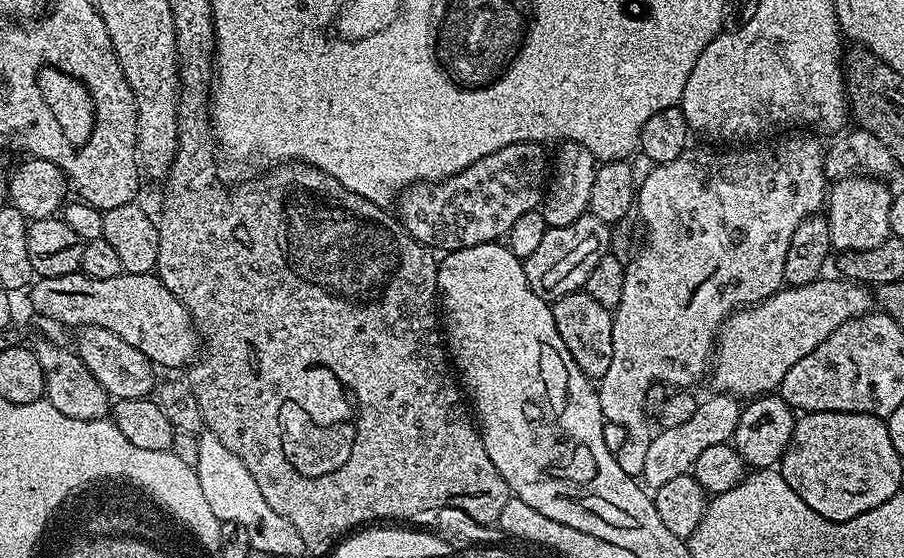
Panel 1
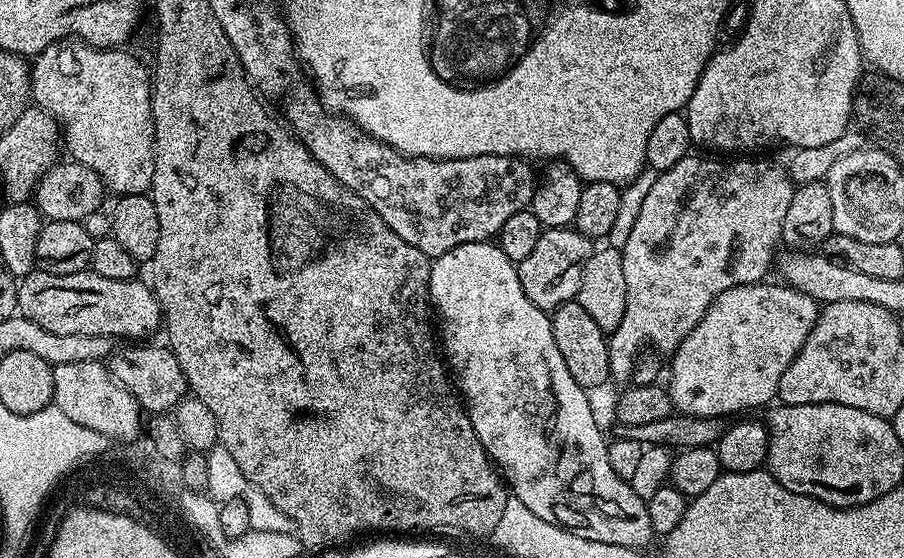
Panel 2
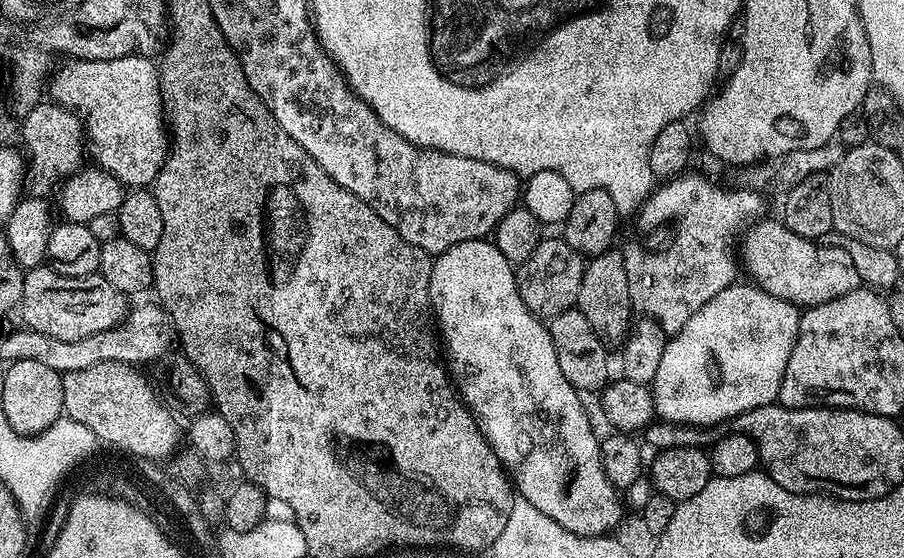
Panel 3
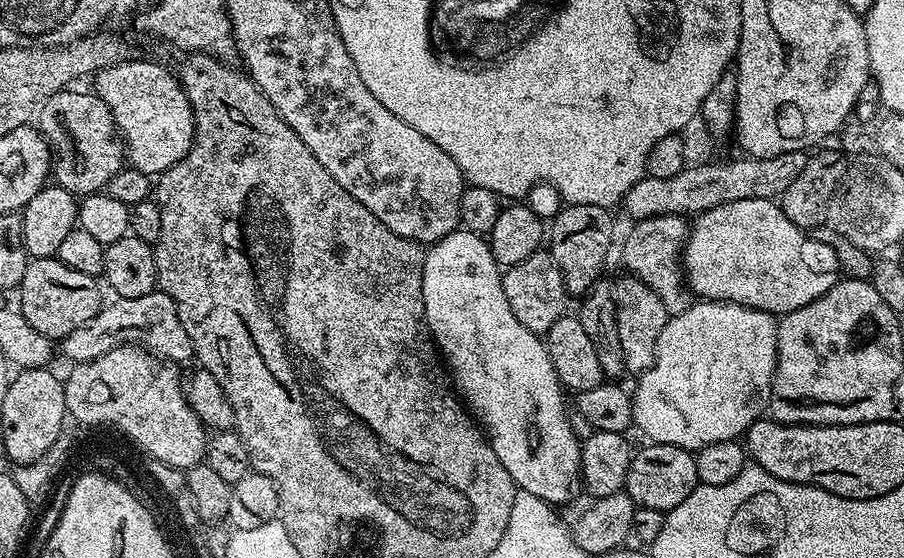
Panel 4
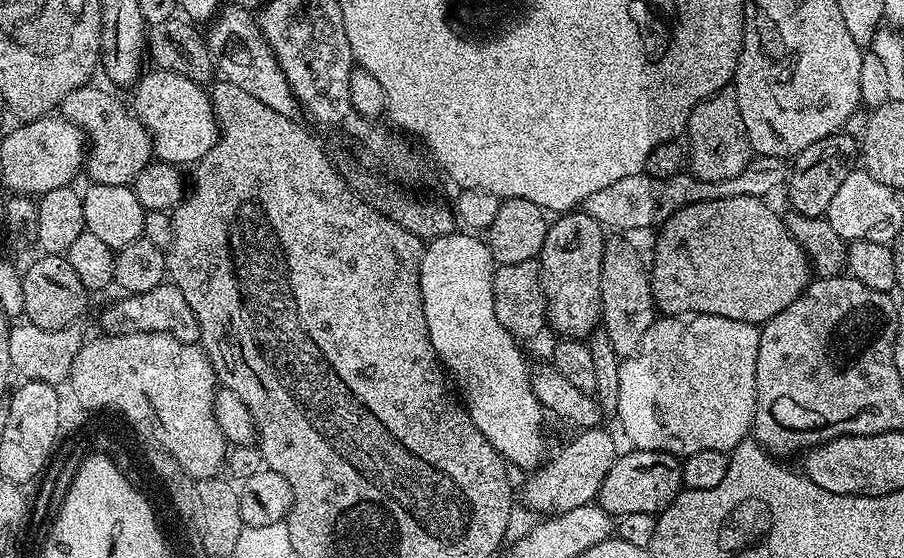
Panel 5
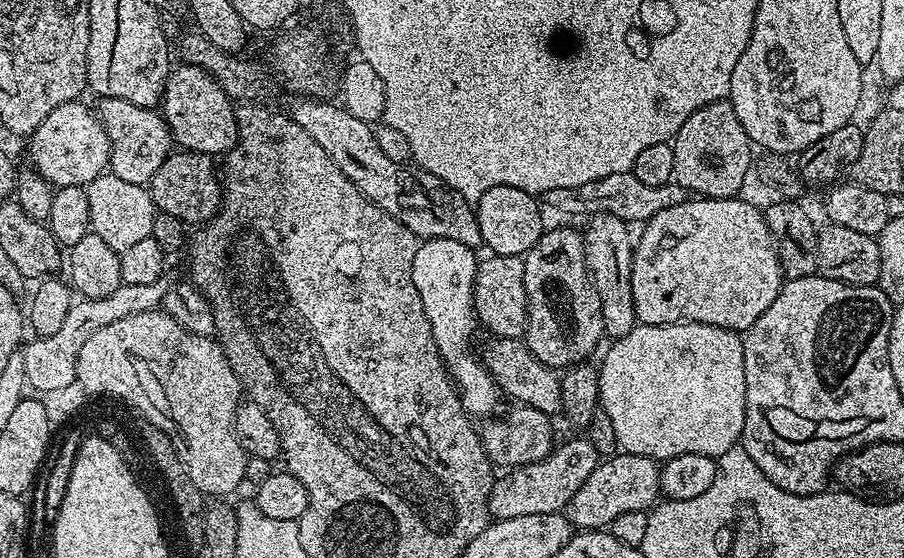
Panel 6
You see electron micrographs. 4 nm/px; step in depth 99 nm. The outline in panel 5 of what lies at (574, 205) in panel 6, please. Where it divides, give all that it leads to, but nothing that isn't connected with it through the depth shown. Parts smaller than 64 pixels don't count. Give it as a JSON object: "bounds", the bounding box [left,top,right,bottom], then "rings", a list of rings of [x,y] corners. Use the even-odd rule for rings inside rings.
{"bounds":[582,156,790,234],"rings":[[[756,156],[750,164],[745,166],[740,174],[725,181],[702,181],[691,174],[681,174],[671,176],[670,178],[652,178],[647,174],[631,176],[630,178],[622,178],[622,182],[613,182],[611,186],[606,186],[603,190],[597,190],[594,194],[590,194],[590,198],[586,198],[582,205],[582,210],[586,214],[590,214],[590,218],[597,220],[599,224],[604,225],[608,230],[619,230],[624,234],[632,234],[635,228],[648,228],[653,225],[659,226],[665,220],[669,220],[675,212],[682,210],[687,204],[697,204],[698,202],[706,202],[707,200],[721,200],[722,198],[730,198],[731,196],[759,196],[768,198],[775,188],[783,189],[785,187],[790,168],[781,157],[778,156]]]}

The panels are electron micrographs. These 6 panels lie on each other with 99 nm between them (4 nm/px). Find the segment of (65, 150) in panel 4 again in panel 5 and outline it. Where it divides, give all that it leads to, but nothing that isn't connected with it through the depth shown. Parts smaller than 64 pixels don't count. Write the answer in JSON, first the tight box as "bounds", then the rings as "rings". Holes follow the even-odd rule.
{"bounds":[59,86,153,185],"rings":[[[85,86],[70,90],[59,106],[59,115],[76,124],[86,137],[86,176],[93,184],[131,185],[141,170],[153,163],[152,136],[127,103],[104,88]]]}

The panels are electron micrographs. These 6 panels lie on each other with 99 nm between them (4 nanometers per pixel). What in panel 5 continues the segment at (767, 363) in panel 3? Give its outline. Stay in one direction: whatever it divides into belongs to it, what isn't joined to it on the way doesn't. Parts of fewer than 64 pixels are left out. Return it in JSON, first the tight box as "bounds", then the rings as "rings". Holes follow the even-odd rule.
{"bounds":[618,315,760,458],"rings":[[[661,315],[646,330],[640,348],[627,358],[621,359],[618,389],[618,422],[624,427],[633,449],[669,452],[674,457],[683,458],[690,454],[698,454],[698,450],[718,450],[729,453],[738,446],[738,442],[749,439],[752,432],[752,420],[756,417],[756,367],[758,366],[758,342],[760,328],[750,322],[734,322],[734,318],[718,318],[717,316],[682,316]]]}

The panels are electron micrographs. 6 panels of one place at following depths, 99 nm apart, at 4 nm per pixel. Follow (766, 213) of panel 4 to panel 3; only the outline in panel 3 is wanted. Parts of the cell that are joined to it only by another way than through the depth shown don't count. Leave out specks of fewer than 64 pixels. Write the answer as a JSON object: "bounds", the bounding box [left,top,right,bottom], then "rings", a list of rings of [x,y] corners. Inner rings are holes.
{"bounds":[742,219,861,309],"rings":[[[779,219],[776,220],[760,220],[748,233],[744,236],[744,266],[742,262],[742,268],[748,271],[747,279],[756,287],[761,288],[766,294],[774,294],[774,298],[782,298],[787,304],[795,304],[801,309],[812,308],[815,304],[821,304],[822,302],[830,302],[834,298],[838,298],[842,294],[846,294],[852,288],[861,287],[860,279],[858,278],[858,270],[854,270],[854,261],[846,254],[846,250],[838,250],[837,248],[830,248],[823,242],[817,242],[815,240],[807,240],[802,238],[798,234],[794,234],[794,230],[790,230]]]}

